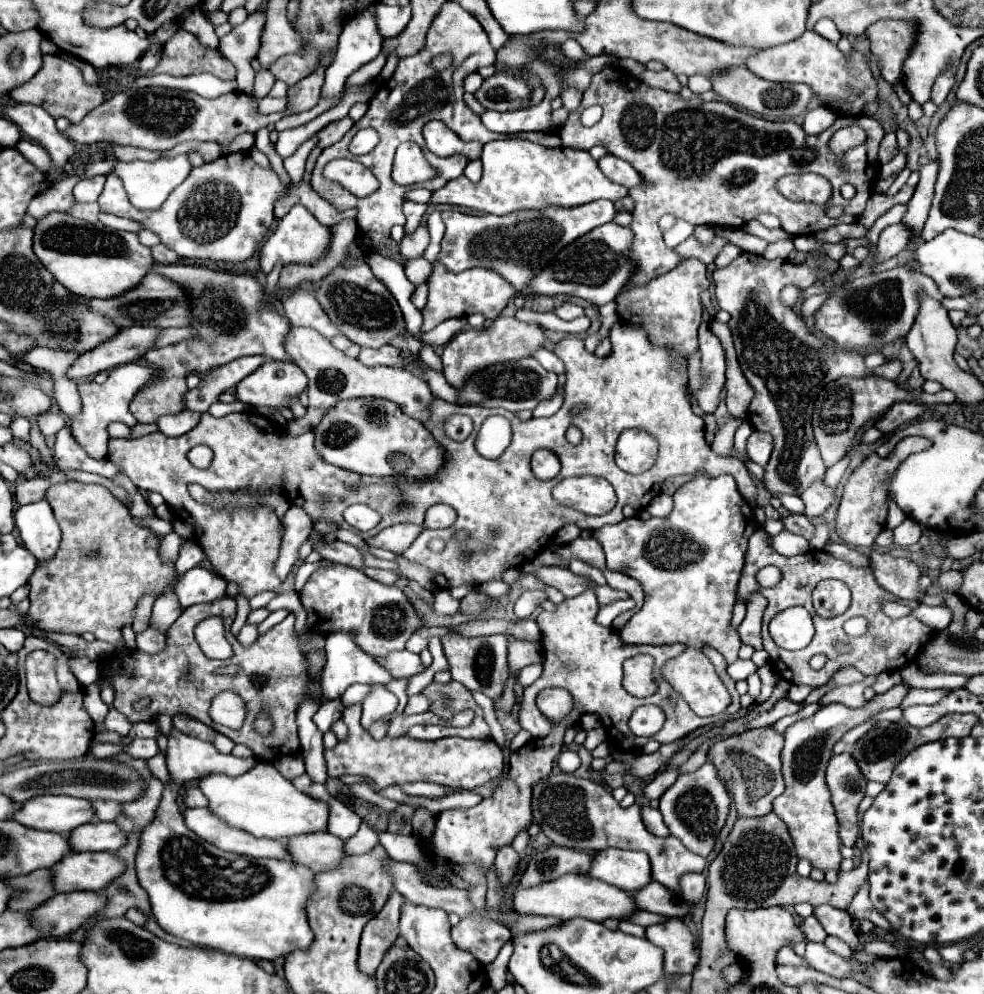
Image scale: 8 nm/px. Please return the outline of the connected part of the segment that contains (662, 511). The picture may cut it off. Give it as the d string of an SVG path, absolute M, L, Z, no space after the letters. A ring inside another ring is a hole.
M660 494L658 498L654 498L652 502L650 502L650 506L646 508L652 516L666 516L666 514L670 514L670 510L672 510L672 496L668 496L668 494Z

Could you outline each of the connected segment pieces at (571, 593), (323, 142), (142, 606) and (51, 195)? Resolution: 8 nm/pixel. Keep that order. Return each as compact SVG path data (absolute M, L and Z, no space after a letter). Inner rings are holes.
M542 566L536 572L536 576L540 580L544 580L548 586L558 588L566 598L574 598L574 596L582 594L590 584L590 580L586 576L578 576L578 574L570 572L568 568L558 568L558 566L554 566L554 568Z
M342 118L342 120L338 120L338 122L332 122L332 124L328 124L326 128L322 128L322 132L318 134L320 136L320 142L318 142L318 146L320 148L328 148L330 144L336 144L350 128L352 128L352 118Z
M150 594L144 596L144 598L138 602L136 620L134 620L134 624L132 624L132 630L134 630L136 634L140 634L140 630L148 626L148 618L150 618L150 614L152 614L152 604L154 604L154 596L150 596Z
M81 176L67 178L58 182L56 186L52 186L50 190L38 194L30 206L28 206L28 214L34 218L44 218L46 214L52 212L66 212L70 210L70 206L74 204L74 196L72 196L72 188L82 179Z

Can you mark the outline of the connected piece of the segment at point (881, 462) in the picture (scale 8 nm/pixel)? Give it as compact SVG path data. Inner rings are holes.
M904 438L896 446L896 450L894 450L894 454L890 458L880 458L878 454L872 454L852 472L844 485L840 500L841 504L838 507L838 524L836 524L836 534L842 538L844 544L854 546L854 548L874 546L874 538L884 528L886 514L888 514L886 482L888 482L890 474L894 474L898 464L902 460L906 460L910 454L922 452L926 448L930 448L930 440L928 438Z

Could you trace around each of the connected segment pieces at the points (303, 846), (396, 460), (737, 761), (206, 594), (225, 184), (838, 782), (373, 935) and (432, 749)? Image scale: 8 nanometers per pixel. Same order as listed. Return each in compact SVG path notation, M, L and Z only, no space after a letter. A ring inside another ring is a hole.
M316 832L316 834L304 834L304 836L294 836L288 840L288 848L292 854L294 862L300 862L304 866L308 866L314 872L326 872L326 870L334 870L340 866L342 858L346 858L348 854L344 852L344 840L330 834L330 832Z
M358 398L336 404L314 428L314 434L316 448L326 462L358 474L404 474L414 480L426 480L432 478L440 466L444 466L444 450L434 436L414 418L402 414L394 402L380 398Z
M772 728L746 730L740 736L720 740L708 752L712 756L714 766L720 772L720 778L734 798L738 816L766 816L772 812L772 802L776 796L784 792L784 780L780 772L780 752L782 752L784 736L774 732ZM760 762L764 762L770 770L760 770Z
M202 566L188 570L176 584L176 596L180 600L180 610L186 610L194 604L214 602L218 598L224 598L226 586L228 586L228 582L222 576L210 572Z
M224 154L214 162L194 168L154 212L144 212L126 204L122 180L116 174L108 174L104 192L98 198L100 212L142 222L144 228L158 234L162 244L170 246L180 258L244 262L256 254L260 242L272 228L274 200L286 190L274 170L264 170L260 166L254 170L254 166L248 154Z
M846 752L830 758L826 782L840 822L840 838L844 846L854 846L858 838L858 804L866 794L866 778L862 778L852 754Z
M394 892L386 902L386 906L364 926L362 940L360 940L358 968L370 978L376 976L376 968L380 966L386 950L390 950L390 946L400 936L398 918L400 918L402 904L404 904L402 894Z
M352 704L344 708L342 720L348 726L348 740L340 742L336 748L326 750L328 776L362 774L372 778L380 788L390 784L406 782L434 782L460 790L474 790L486 782L500 778L504 770L504 756L494 740L466 740L466 738L440 738L440 740L414 740L408 736L374 740L360 726L362 704Z

